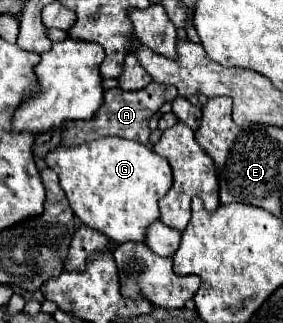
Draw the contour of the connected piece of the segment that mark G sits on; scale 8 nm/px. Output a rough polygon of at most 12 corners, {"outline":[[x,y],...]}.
{"outline":[[145,144],[47,152],[75,216],[141,242],[173,184]]}

